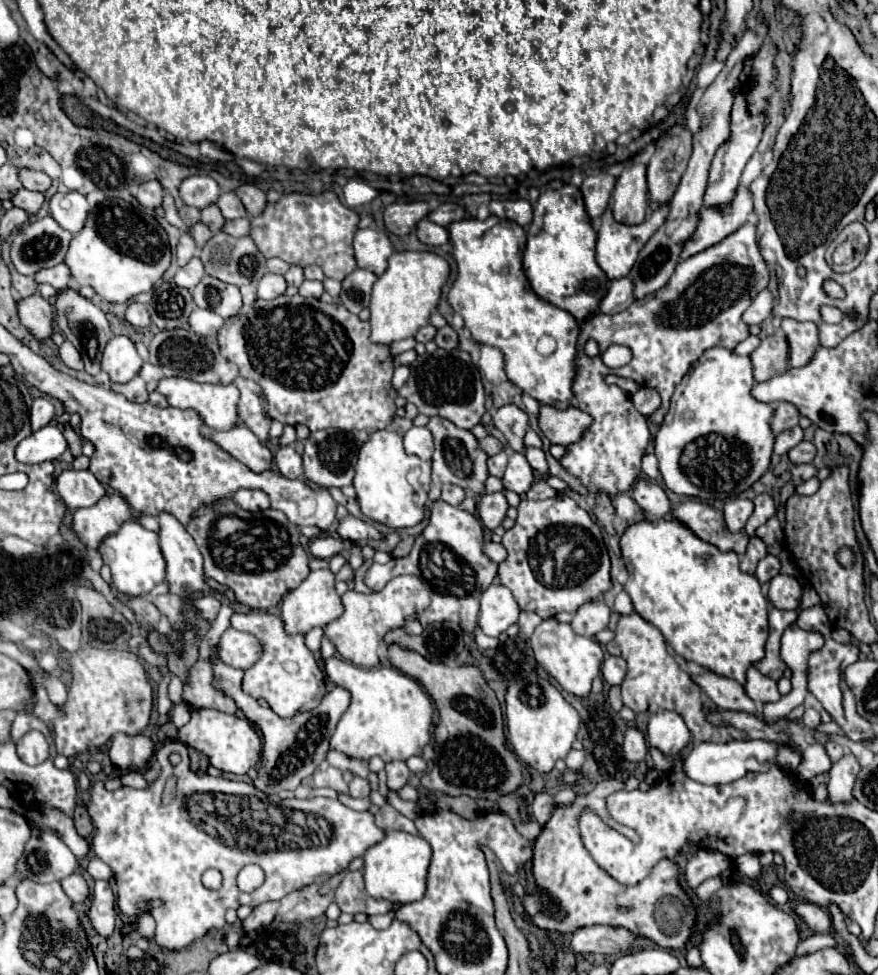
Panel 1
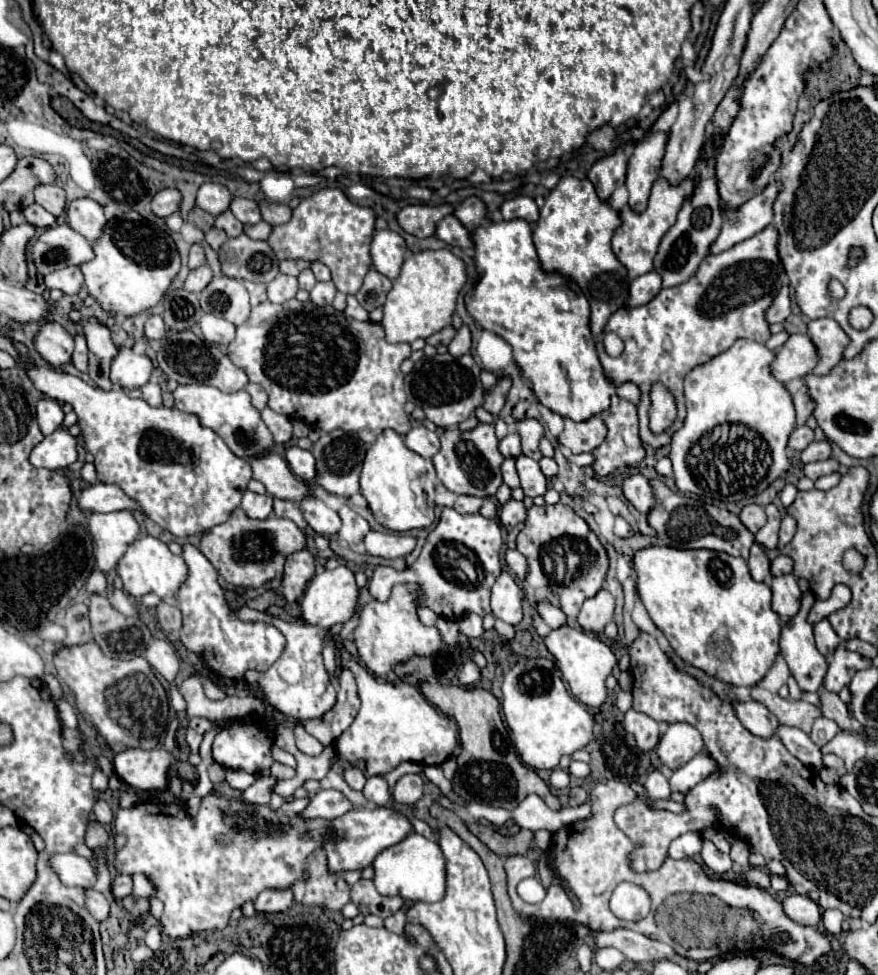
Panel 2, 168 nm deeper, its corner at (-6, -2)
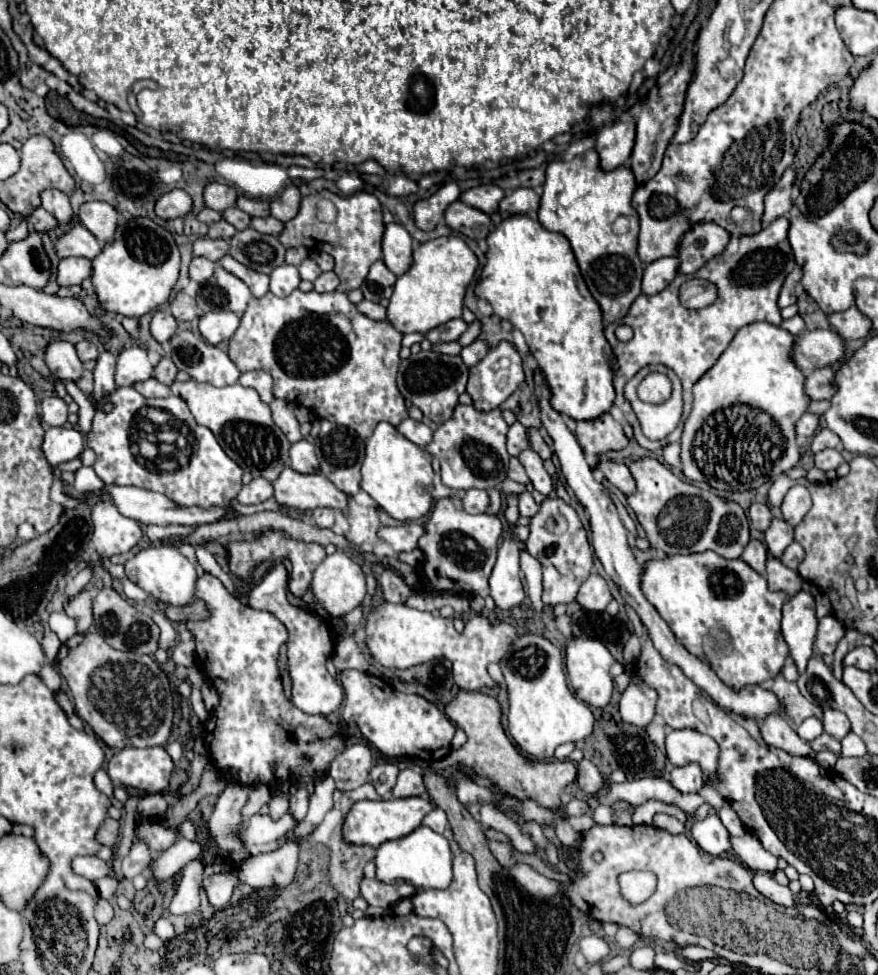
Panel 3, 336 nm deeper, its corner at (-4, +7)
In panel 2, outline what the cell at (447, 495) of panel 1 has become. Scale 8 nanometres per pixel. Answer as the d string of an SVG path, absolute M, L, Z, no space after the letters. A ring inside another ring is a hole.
M459 495L455 501L455 509L459 513L477 513L481 507L481 499L479 497L471 497L471 495Z

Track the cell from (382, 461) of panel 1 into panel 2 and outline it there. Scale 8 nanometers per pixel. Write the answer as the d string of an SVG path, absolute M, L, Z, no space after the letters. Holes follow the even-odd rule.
M393 429L383 431L367 449L361 469L361 493L375 521L391 531L423 529L435 521L435 467L431 459L417 457Z

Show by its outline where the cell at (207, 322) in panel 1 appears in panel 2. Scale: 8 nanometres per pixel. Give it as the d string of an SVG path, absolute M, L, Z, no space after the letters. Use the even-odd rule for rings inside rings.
M211 313L203 315L199 321L201 333L205 337L207 343L219 343L219 345L227 345L233 341L235 337L235 325L221 319L221 317L213 317Z

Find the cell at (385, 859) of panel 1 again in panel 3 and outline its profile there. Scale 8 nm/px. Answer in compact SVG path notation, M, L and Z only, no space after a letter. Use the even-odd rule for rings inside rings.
M419 826L411 834L399 838L399 840L389 840L383 842L377 848L375 856L375 866L377 866L377 880L385 884L393 884L395 880L405 880L411 882L415 888L447 888L451 884L451 850L449 842L445 836L433 832L427 826Z

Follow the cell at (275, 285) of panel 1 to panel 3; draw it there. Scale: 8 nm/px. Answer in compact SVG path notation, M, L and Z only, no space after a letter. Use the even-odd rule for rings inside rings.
M283 264L279 268L275 268L275 272L271 272L271 284L269 290L275 296L289 296L297 286L299 286L301 278L299 278L299 270L295 266Z

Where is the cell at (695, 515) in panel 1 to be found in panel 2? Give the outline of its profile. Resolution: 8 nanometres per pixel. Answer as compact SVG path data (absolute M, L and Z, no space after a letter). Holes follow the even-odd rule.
M651 481L655 487L657 505L647 515L649 525L657 531L659 541L669 547L679 549L711 549L711 551L725 551L729 555L737 555L743 559L749 559L749 549L755 543L753 533L745 529L745 525L739 521L739 517L725 507L707 505L699 499L683 497L681 493L671 491L661 481Z

